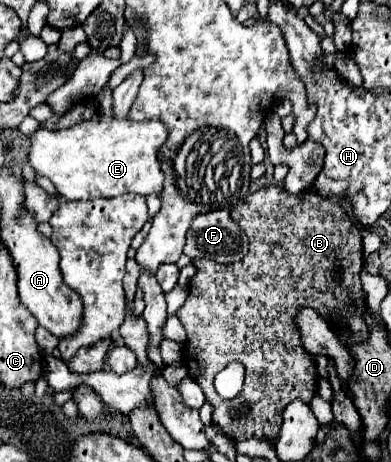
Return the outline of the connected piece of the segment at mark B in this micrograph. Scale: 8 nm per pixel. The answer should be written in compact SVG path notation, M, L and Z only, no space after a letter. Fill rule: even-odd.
M276 185L262 187L250 193L248 197L240 199L230 209L230 215L232 221L240 225L240 229L244 229L244 233L248 235L250 241L248 255L240 263L232 263L232 265L222 265L208 259L194 261L198 273L190 281L190 295L186 303L176 313L186 331L182 357L190 377L202 387L208 403L214 409L212 423L218 425L226 437L230 437L232 441L242 441L256 435L274 441L278 435L284 407L294 399L302 399L304 403L310 403L312 395L316 393L316 377L318 377L316 365L310 353L304 351L298 327L294 323L298 309L312 307L329 324L340 319L340 323L352 329L352 341L364 341L364 337L368 337L368 327L362 317L364 291L360 285L360 269L364 263L362 237L354 221L338 203L328 201L318 193L310 193L304 199L298 199L296 195L290 195ZM336 263L340 267L340 279L332 275ZM352 301L358 303L358 311L354 313L350 311ZM230 361L240 361L246 365L246 381L238 397L226 401L214 391L212 379ZM246 405L248 405L248 413L238 415L238 411Z

